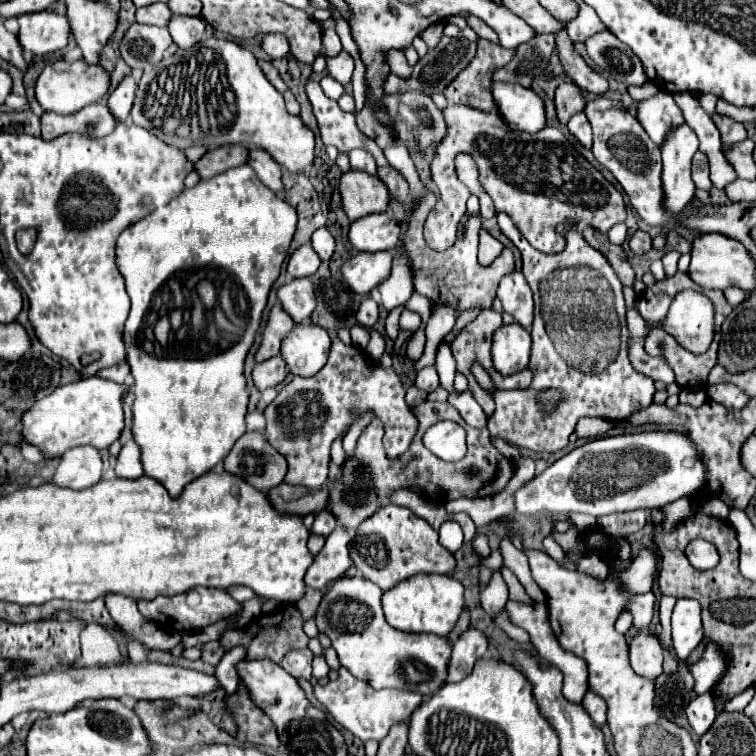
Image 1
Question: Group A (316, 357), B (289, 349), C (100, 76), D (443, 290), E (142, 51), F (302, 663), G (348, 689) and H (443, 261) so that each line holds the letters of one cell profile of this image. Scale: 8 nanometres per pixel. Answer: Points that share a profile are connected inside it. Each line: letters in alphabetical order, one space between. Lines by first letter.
A B
C
D H
E
F
G

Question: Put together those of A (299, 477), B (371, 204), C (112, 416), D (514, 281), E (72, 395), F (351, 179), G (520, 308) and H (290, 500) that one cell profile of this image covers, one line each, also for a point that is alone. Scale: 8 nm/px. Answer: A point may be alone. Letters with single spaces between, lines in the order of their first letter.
A
B F
C E
D G
H

